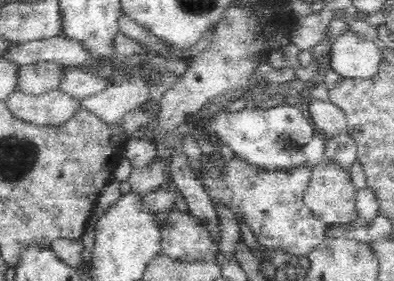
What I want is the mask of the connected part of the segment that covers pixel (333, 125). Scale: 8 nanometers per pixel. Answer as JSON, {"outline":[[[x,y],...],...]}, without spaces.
{"outline":[[[313,98],[310,102],[309,111],[316,129],[327,139],[348,129],[348,121],[344,111],[330,99]]]}

